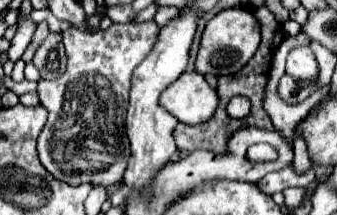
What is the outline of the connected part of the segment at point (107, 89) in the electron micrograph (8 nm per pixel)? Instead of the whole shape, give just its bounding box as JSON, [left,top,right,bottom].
[37,20,159,188]

